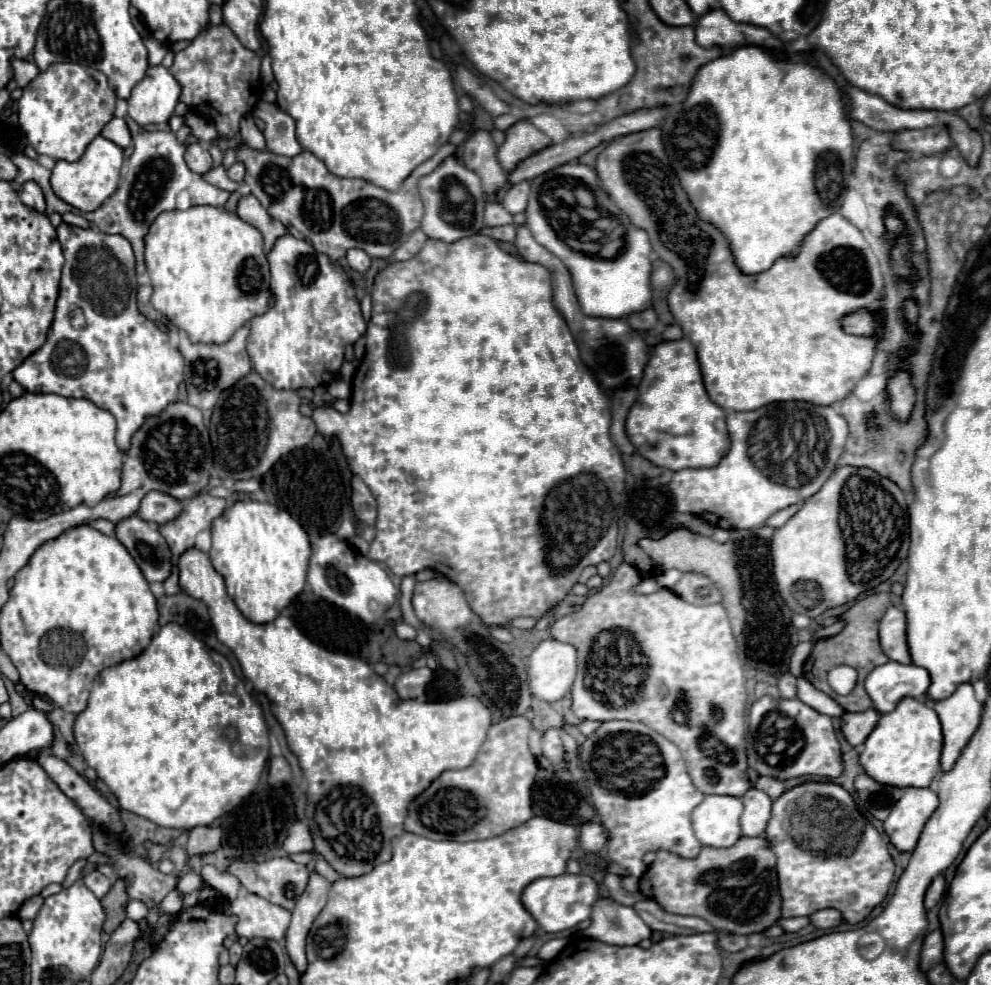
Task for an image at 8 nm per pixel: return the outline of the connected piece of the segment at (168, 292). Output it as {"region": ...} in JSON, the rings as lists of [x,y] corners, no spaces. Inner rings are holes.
{"region":[[[200,205],[200,207],[190,207],[186,211],[164,211],[158,215],[158,219],[152,223],[148,235],[146,235],[146,269],[154,287],[152,293],[152,307],[156,311],[162,311],[170,323],[174,323],[178,329],[186,331],[186,335],[190,337],[190,341],[194,343],[226,343],[236,329],[240,329],[246,321],[250,321],[252,317],[264,313],[270,307],[270,289],[266,287],[266,283],[262,287],[252,287],[252,267],[268,267],[268,263],[264,261],[264,243],[262,243],[262,233],[244,223],[238,215],[228,213],[226,209],[218,209],[218,207],[210,207],[210,205]]]}

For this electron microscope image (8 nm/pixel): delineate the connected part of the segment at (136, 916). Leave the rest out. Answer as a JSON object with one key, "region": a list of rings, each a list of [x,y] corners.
{"region":[[[130,899],[130,901],[128,901],[128,907],[126,907],[126,913],[128,913],[130,919],[140,921],[140,919],[146,919],[146,915],[148,915],[148,907],[146,907],[142,901]]]}

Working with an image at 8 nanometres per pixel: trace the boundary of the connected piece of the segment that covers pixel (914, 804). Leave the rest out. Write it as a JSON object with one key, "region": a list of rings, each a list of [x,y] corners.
{"region":[[[906,787],[902,799],[884,821],[884,831],[898,851],[914,851],[924,823],[938,807],[938,795],[932,789]]]}

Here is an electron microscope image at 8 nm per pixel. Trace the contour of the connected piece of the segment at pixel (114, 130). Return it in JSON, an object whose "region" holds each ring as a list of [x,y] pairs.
{"region":[[[114,117],[112,121],[108,121],[102,129],[102,137],[114,141],[116,145],[120,145],[122,149],[126,149],[130,143],[132,143],[132,135],[130,135],[130,129],[126,125],[124,119],[120,117]]]}

